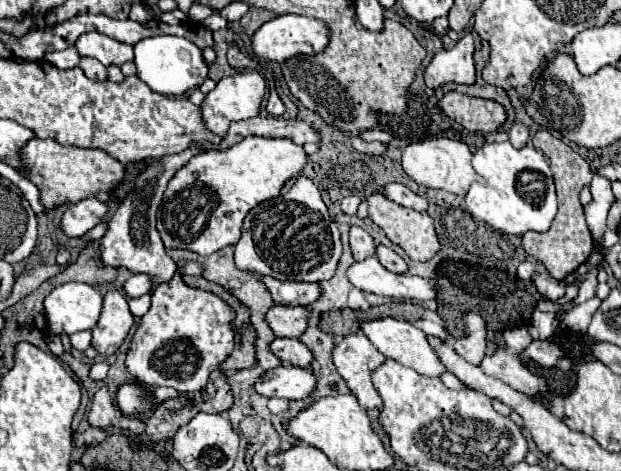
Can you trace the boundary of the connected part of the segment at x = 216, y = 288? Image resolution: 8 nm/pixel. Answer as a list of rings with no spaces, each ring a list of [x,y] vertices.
[[[184,276],[184,282],[190,284],[190,286],[196,286],[196,288],[214,292],[216,296],[220,296],[224,302],[228,302],[236,310],[236,320],[234,320],[236,332],[238,332],[236,348],[228,356],[228,360],[220,364],[220,368],[224,372],[236,372],[236,370],[242,370],[242,368],[256,366],[256,330],[252,330],[248,308],[230,290],[224,290],[224,286],[208,282],[202,276]]]

